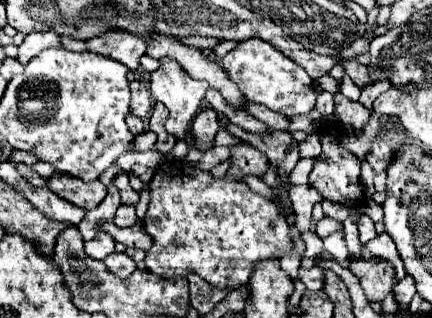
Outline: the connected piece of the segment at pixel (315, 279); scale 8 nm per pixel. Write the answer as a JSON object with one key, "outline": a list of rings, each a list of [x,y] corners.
{"outline":[[[300,267],[300,281],[306,285],[306,289],[324,289],[324,271],[318,267],[312,269]]]}

